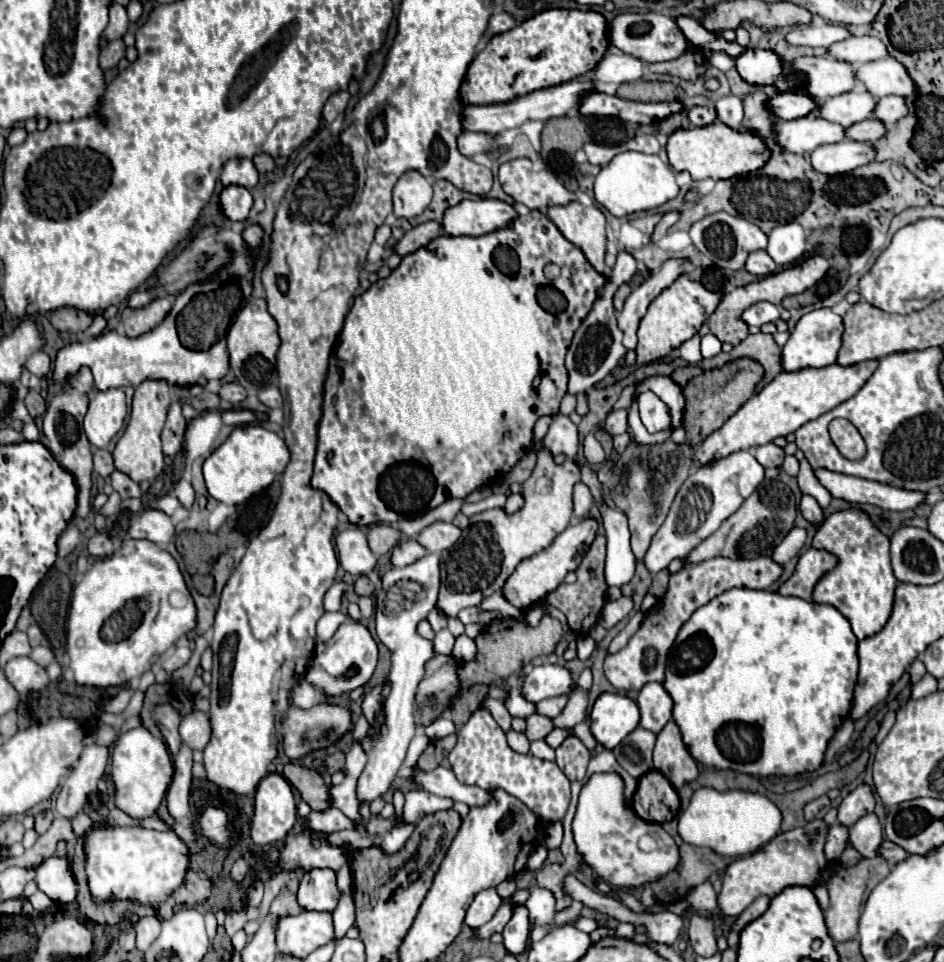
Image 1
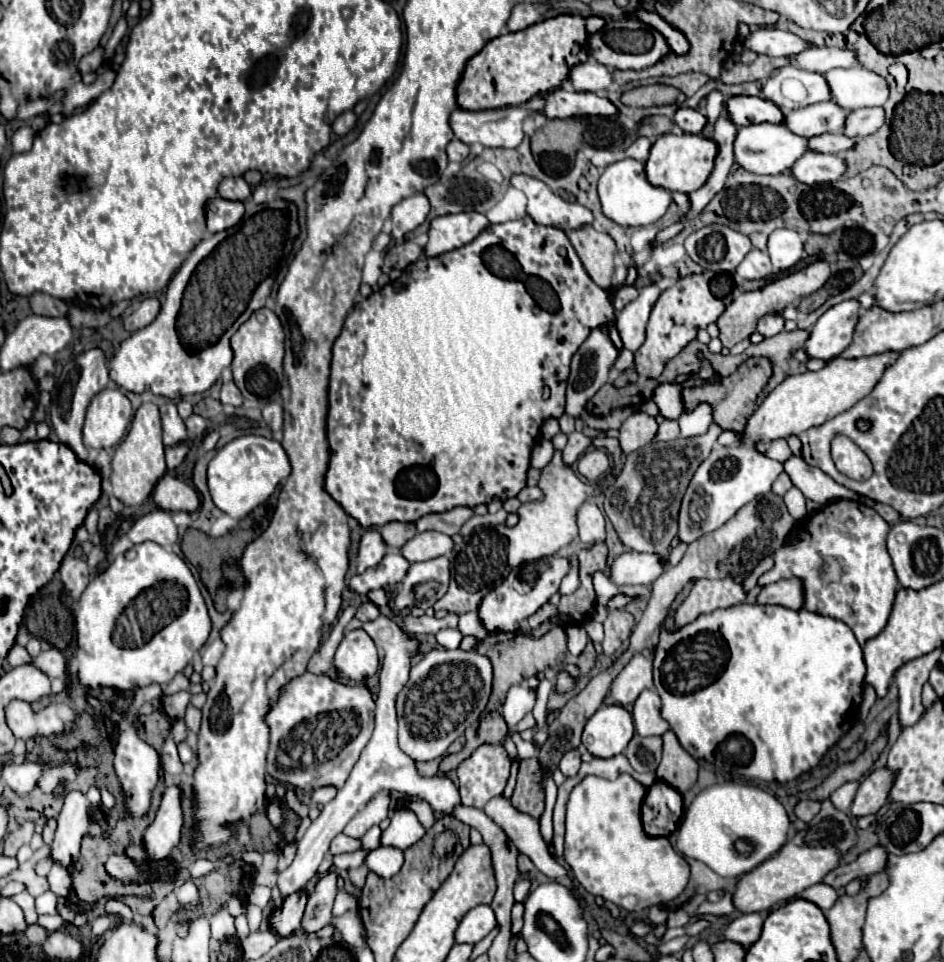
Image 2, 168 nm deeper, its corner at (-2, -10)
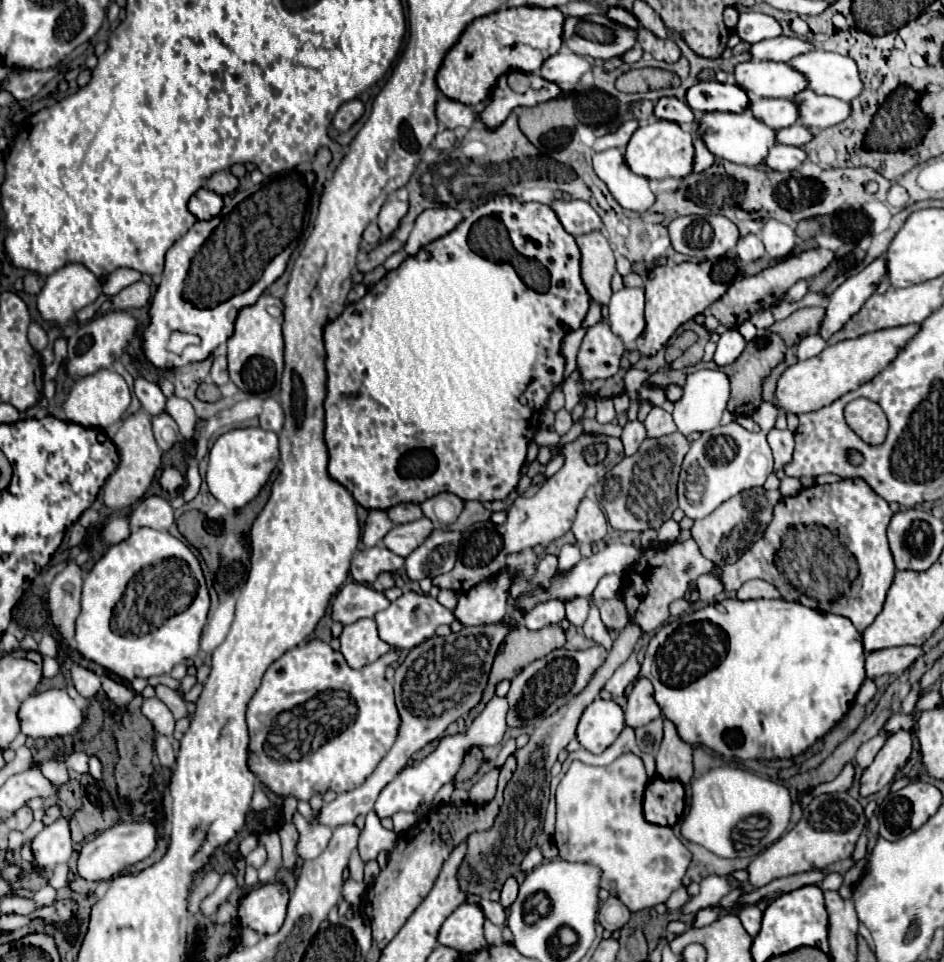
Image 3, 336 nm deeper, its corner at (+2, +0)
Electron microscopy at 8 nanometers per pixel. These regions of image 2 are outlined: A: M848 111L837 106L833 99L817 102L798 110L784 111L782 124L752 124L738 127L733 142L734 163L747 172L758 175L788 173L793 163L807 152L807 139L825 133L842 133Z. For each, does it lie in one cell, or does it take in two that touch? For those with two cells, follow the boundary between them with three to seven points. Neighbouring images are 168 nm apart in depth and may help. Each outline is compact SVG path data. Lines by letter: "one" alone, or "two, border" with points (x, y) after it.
A: two, border (781, 124), (792, 133), (801, 135), (806, 139)

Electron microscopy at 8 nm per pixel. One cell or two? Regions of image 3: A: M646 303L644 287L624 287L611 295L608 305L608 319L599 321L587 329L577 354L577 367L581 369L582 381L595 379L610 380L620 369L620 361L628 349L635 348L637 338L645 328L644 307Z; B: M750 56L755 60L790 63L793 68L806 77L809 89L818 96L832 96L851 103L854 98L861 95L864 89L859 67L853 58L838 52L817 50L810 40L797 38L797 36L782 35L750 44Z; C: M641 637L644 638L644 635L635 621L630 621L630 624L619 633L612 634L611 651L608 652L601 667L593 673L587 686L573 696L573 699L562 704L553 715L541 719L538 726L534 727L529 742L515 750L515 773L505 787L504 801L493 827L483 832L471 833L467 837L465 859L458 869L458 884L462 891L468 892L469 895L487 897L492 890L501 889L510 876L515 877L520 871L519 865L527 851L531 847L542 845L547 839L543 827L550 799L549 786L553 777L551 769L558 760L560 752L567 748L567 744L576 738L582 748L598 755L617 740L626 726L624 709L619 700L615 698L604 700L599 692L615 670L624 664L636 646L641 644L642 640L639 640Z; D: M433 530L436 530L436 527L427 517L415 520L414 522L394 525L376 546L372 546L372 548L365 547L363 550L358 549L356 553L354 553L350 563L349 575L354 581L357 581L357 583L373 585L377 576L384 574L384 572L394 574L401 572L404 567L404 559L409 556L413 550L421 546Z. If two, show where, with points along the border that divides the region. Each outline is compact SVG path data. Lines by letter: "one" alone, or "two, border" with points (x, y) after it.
A: two, border (607, 320), (610, 329), (621, 338), (621, 342), (627, 349)
B: two, border (815, 49), (795, 56), (790, 62)
C: two, border (599, 697), (580, 715), (575, 730), (576, 737)
D: two, border (381, 541), (385, 546), (404, 558)

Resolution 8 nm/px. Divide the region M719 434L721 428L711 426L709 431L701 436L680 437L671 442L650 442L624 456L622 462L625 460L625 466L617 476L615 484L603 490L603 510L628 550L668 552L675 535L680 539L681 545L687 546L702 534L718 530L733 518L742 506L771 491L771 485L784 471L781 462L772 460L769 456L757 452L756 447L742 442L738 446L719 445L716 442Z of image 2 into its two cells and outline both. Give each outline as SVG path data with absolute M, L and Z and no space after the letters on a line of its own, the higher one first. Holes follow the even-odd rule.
M711 426L709 431L701 436L680 437L671 440L671 442L650 442L650 444L642 446L641 449L624 456L622 462L625 460L625 466L623 466L621 474L617 476L615 484L611 488L603 490L605 495L603 510L613 524L617 536L628 550L661 553L669 551L671 541L678 533L678 515L683 495L685 495L697 467L709 456L710 450L717 444L719 434L721 434L721 428Z
M740 443L738 446L724 446L716 444L710 450L709 456L699 464L695 474L689 482L689 487L683 495L680 511L678 515L678 533L681 545L689 545L690 542L700 538L702 534L714 532L718 530L735 516L738 510L748 502L755 500L762 494L767 494L771 491L771 485L778 478L779 474L783 472L781 462L772 460L769 456L765 456L761 452L757 452L757 448L753 446Z

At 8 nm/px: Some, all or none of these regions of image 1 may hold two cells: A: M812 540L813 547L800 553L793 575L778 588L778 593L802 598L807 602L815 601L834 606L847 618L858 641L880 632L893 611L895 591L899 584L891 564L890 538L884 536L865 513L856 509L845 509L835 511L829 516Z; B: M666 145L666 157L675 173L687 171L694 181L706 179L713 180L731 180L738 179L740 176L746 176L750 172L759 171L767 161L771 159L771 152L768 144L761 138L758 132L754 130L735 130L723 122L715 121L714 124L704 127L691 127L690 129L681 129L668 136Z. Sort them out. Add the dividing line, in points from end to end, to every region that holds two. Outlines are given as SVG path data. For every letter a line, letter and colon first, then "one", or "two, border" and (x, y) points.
A: two, border (813, 547), (827, 549), (838, 559), (837, 563), (814, 586), (811, 595), (813, 600)
B: one

